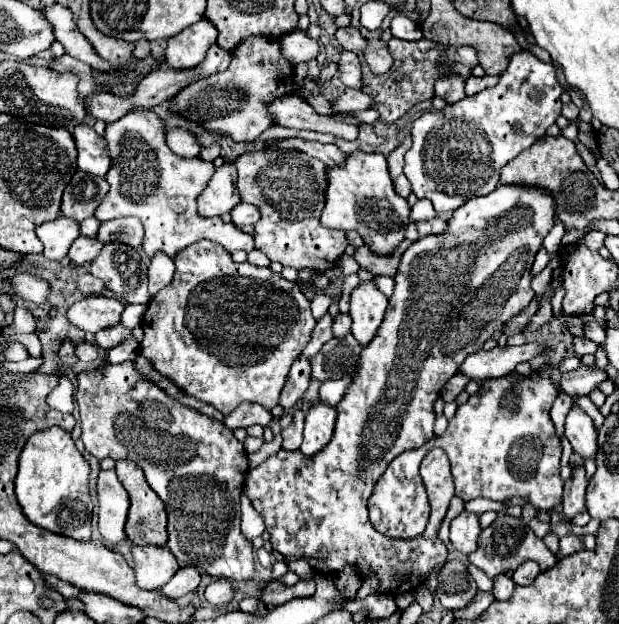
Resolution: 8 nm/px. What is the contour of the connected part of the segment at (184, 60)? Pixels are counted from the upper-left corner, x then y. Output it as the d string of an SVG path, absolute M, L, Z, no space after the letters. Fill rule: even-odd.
M203 18L167 40L165 62L175 70L195 68L205 60L205 52L209 50L211 44L215 44L215 40L217 40L215 26Z

